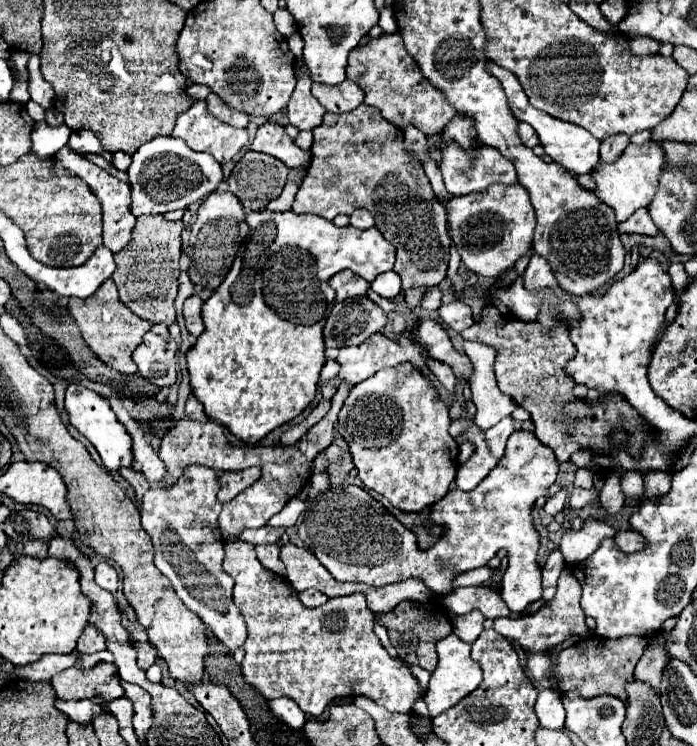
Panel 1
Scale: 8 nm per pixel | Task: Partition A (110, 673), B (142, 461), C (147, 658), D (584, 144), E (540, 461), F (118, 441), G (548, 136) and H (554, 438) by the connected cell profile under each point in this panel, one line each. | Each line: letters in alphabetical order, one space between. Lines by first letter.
A
B
C
D G
E
F
H

